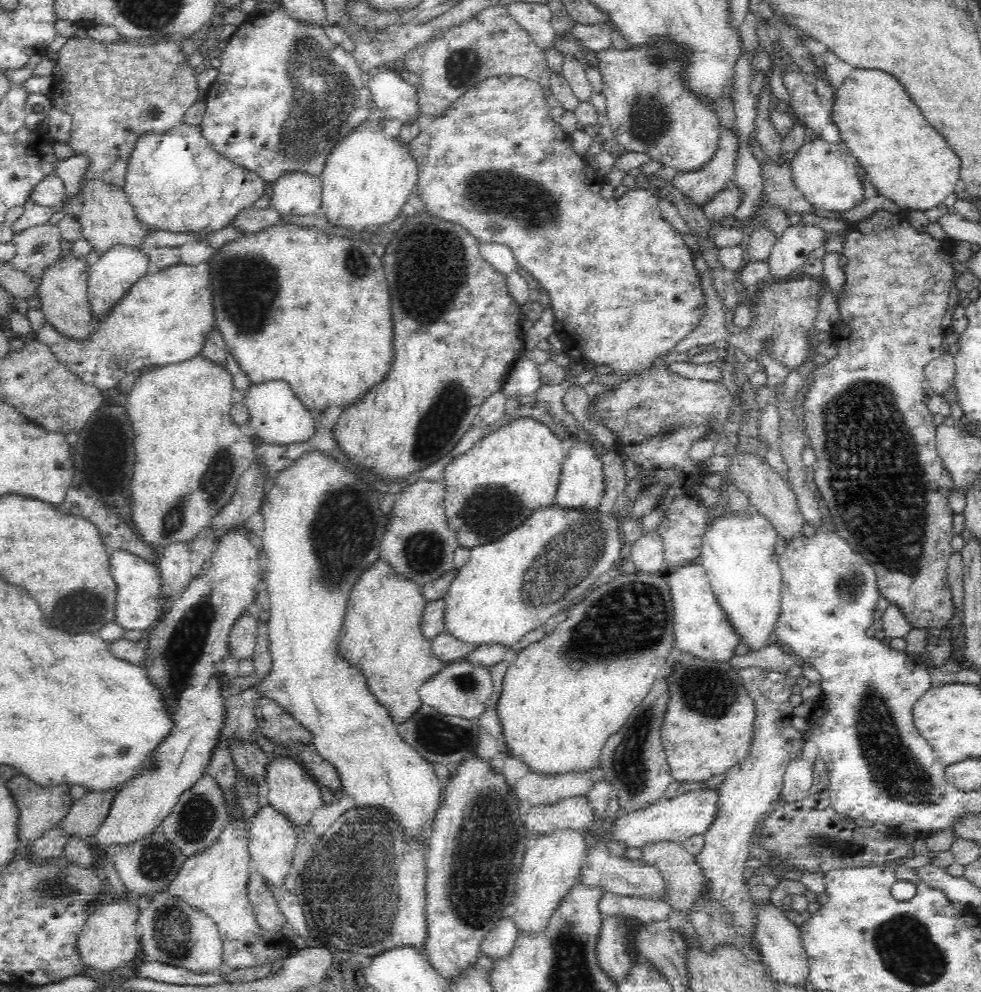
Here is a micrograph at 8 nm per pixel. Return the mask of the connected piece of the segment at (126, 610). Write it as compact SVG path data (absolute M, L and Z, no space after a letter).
M114 549L110 555L109 571L114 577L117 588L115 620L126 631L141 630L143 632L158 620L158 612L161 607L158 603L161 578L156 565L132 551Z

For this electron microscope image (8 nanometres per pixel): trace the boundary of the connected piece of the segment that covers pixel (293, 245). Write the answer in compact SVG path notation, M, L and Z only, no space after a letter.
M274 224L254 232L242 234L236 240L230 240L215 249L214 254L206 260L206 267L210 273L210 294L215 324L220 329L232 356L246 371L251 383L261 383L270 379L282 379L292 387L295 397L302 401L308 409L324 411L332 405L344 408L346 405L359 399L365 390L377 383L388 370L390 358L392 358L392 318L390 318L390 296L386 286L386 276L382 268L382 260L376 256L374 250L354 236L342 236L342 234L326 234L316 226L300 226L300 224Z

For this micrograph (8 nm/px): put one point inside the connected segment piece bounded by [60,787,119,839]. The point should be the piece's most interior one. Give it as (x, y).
(84, 818)

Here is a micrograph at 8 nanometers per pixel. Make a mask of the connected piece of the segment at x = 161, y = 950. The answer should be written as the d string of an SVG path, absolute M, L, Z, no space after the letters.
M167 888L149 897L150 904L141 910L137 922L140 944L149 960L192 971L214 971L223 966L223 942L210 915L170 896Z

